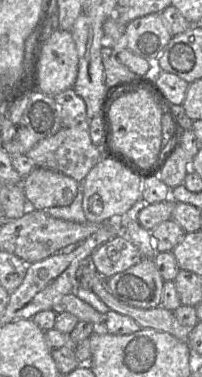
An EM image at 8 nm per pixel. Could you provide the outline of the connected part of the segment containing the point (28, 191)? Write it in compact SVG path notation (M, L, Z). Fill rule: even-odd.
M35 167L22 180L28 207L43 210L70 205L76 197L78 182L58 171Z

